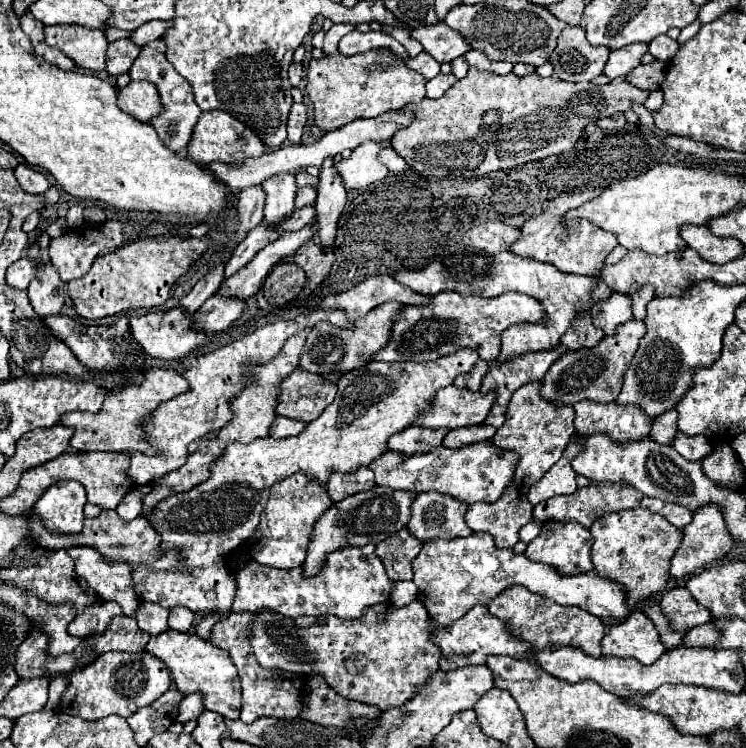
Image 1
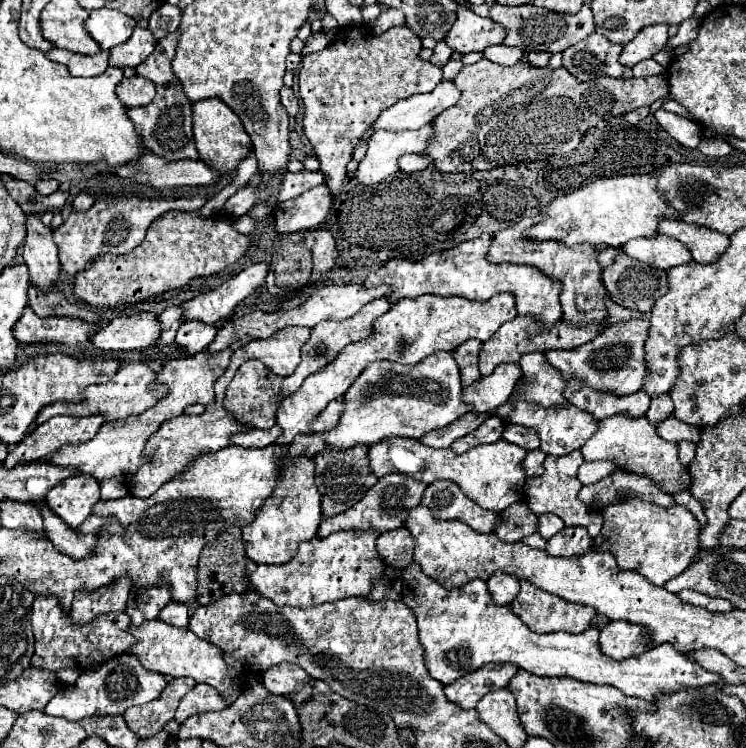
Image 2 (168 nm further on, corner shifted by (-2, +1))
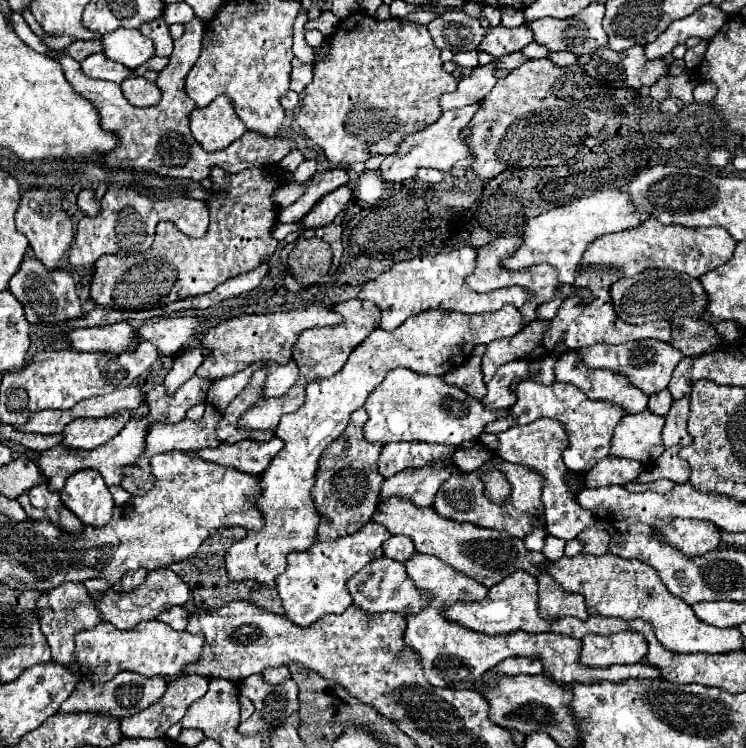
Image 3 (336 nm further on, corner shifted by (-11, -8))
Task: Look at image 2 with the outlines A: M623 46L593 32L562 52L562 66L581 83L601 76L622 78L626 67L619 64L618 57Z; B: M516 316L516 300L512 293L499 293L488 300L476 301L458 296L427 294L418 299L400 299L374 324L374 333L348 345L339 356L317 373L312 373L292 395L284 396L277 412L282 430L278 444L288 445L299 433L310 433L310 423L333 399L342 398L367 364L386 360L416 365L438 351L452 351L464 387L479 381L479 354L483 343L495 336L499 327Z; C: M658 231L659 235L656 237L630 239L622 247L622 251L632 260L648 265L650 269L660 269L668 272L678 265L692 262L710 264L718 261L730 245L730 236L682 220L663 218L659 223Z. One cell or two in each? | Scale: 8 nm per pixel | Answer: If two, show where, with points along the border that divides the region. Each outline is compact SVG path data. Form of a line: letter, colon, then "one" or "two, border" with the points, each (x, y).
A: one
B: two, border (482, 343), (477, 339), (469, 339), (452, 352)
C: two, border (659, 234), (667, 234), (679, 240), (686, 247), (693, 261)

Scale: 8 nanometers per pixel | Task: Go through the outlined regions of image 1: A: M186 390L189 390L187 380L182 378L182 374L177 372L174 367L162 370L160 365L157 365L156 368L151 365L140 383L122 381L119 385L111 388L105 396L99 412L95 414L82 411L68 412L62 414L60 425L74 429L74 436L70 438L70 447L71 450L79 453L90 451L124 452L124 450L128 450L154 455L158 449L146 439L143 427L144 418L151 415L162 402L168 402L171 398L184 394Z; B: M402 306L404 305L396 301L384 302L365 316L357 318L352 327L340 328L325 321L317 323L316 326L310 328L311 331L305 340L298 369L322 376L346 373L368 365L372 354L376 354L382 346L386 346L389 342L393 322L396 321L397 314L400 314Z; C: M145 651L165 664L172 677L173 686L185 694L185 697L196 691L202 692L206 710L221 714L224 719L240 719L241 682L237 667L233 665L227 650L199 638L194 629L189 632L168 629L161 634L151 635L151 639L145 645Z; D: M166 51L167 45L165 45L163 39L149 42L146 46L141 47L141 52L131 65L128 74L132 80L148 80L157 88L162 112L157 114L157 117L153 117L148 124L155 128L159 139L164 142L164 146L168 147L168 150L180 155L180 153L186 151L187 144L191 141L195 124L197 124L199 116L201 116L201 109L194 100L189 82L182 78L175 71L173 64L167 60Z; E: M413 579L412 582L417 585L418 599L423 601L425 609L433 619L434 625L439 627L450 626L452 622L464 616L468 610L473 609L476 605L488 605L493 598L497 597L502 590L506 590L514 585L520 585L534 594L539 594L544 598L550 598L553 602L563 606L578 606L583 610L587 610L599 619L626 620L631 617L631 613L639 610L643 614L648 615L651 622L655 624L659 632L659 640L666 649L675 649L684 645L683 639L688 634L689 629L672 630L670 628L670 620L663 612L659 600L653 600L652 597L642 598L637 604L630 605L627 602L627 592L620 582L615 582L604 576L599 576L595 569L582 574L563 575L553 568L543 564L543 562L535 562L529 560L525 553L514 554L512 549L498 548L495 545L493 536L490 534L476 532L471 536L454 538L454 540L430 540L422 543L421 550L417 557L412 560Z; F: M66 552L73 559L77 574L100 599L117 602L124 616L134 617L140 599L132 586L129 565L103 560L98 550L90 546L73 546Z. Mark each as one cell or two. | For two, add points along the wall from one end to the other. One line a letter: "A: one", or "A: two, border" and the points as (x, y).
A: one
B: one
C: one
D: one
E: one
F: one

